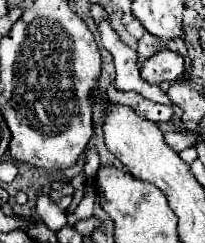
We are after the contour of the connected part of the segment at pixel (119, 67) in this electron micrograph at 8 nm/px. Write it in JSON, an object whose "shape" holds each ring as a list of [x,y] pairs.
{"shape":[[[99,21],[97,23],[97,31],[101,37],[101,45],[113,55],[115,59],[115,87],[119,91],[137,91],[141,93],[145,99],[157,101],[157,103],[165,103],[165,105],[173,105],[169,101],[169,97],[157,87],[157,85],[149,85],[143,83],[141,75],[139,75],[139,67],[137,67],[137,53],[131,51],[125,43],[121,43],[119,35],[111,29],[109,21]]]}

